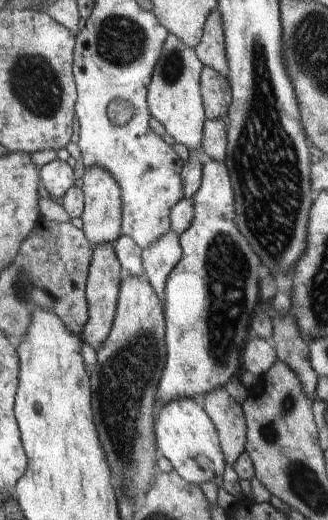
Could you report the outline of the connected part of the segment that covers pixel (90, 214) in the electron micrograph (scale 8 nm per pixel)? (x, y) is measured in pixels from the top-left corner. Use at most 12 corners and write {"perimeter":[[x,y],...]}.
{"perimeter":[[103,168],[83,175],[83,232],[92,246],[121,235],[121,188]]}

